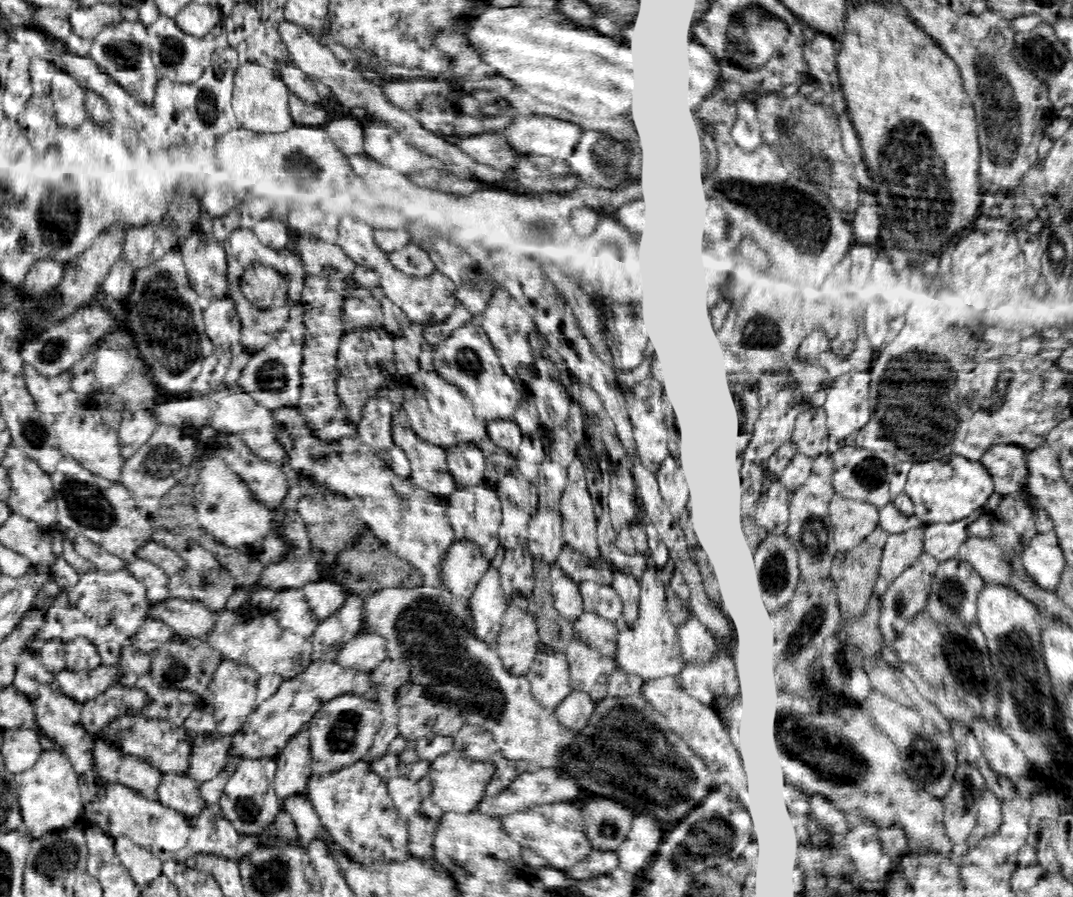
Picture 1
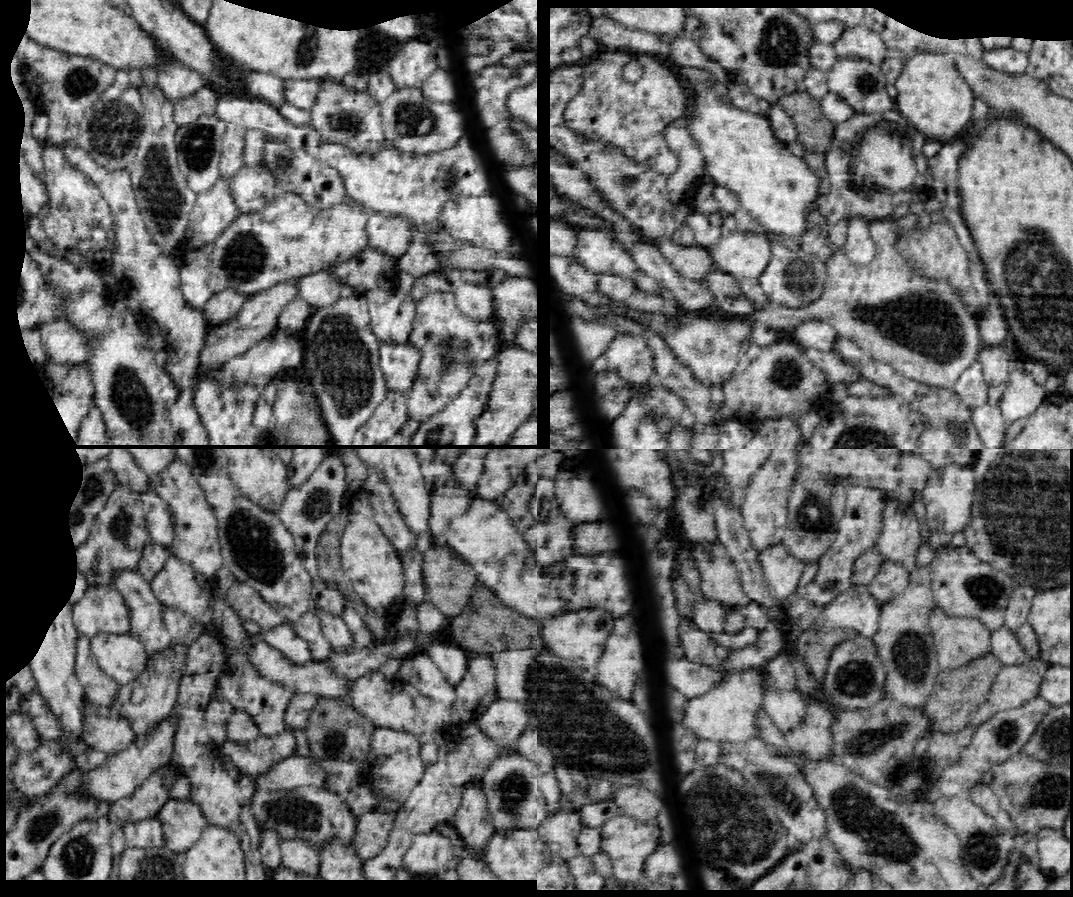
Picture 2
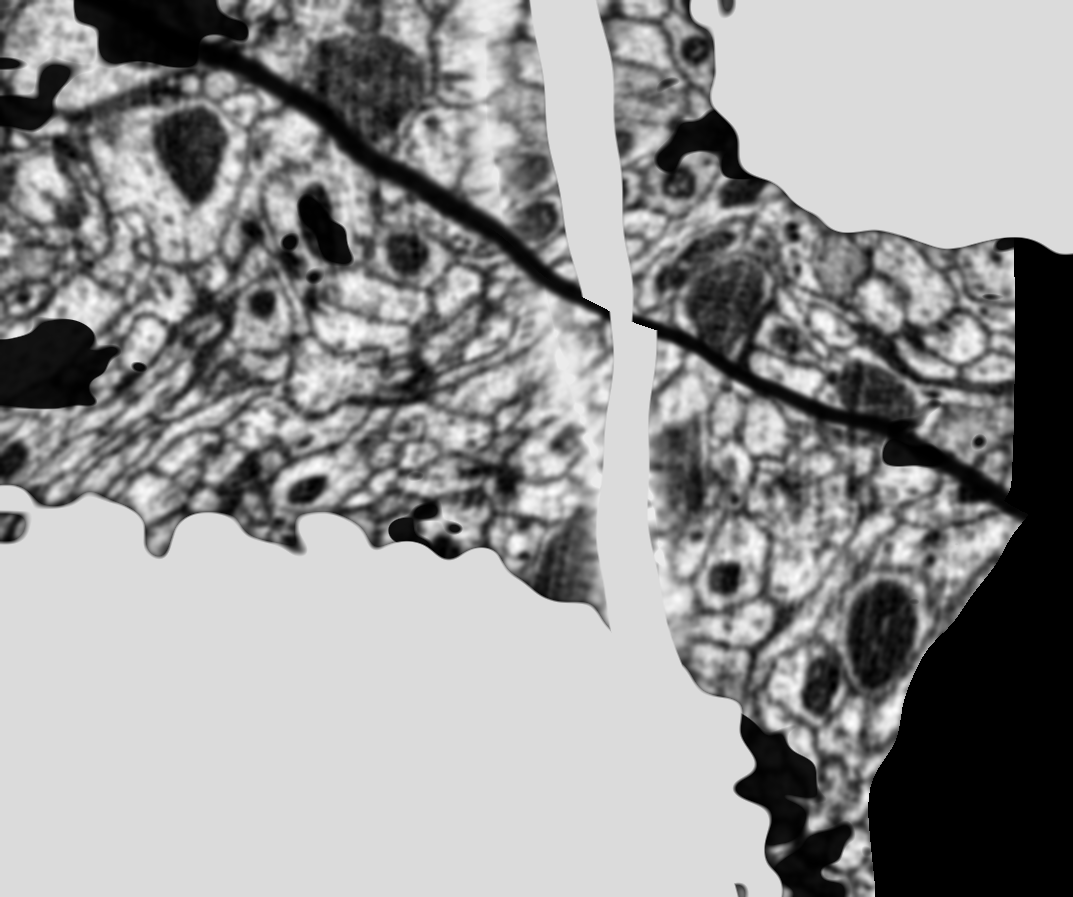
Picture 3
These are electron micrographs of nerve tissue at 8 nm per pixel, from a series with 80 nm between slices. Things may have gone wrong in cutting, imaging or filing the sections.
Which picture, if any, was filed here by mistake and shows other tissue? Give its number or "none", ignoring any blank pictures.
none

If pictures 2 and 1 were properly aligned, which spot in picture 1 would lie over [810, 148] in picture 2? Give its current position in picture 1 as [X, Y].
[615, 27]

